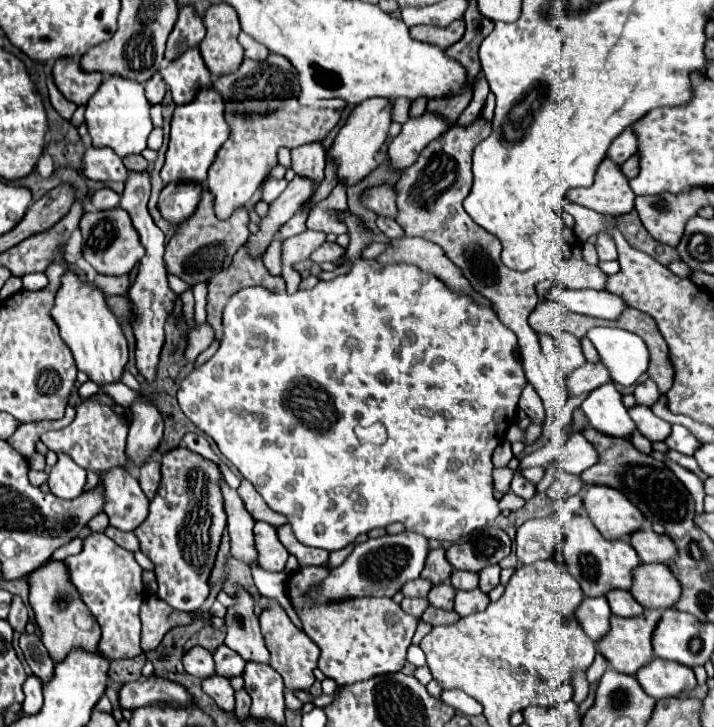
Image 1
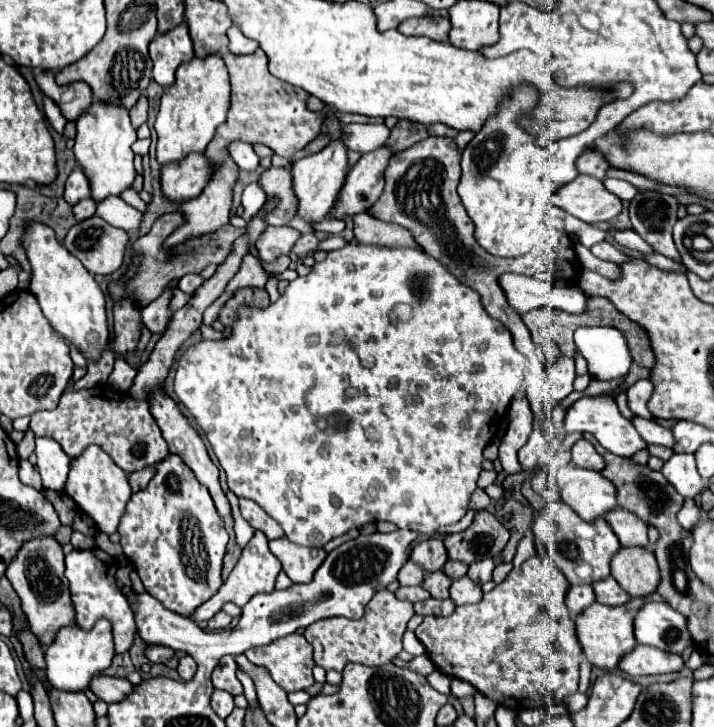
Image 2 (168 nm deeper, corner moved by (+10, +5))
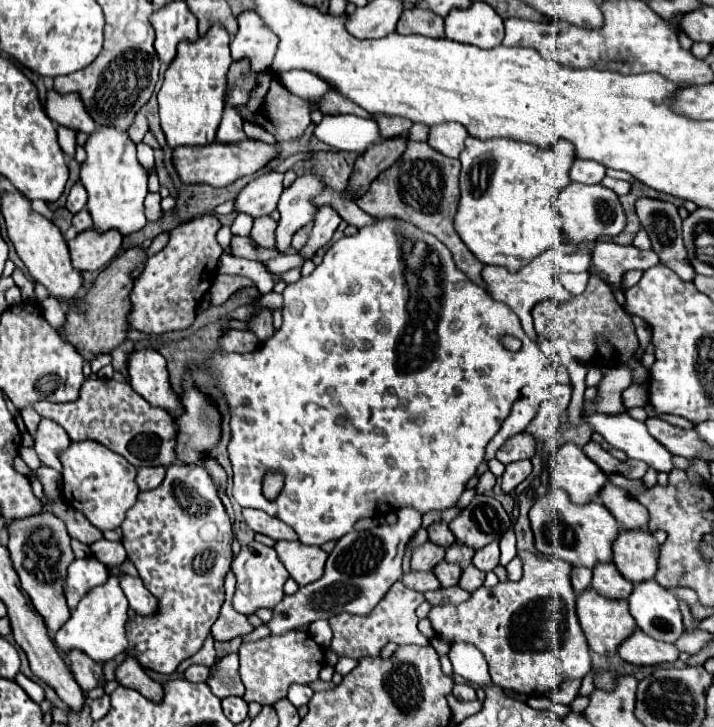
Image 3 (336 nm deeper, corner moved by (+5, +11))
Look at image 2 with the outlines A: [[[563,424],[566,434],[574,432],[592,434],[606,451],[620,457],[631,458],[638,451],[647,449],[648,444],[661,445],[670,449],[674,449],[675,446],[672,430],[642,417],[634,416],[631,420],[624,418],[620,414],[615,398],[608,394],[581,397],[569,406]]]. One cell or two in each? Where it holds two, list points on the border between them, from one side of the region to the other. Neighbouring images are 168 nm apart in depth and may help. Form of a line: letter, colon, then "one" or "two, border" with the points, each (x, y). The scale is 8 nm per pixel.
A: two, border (631, 419), (632, 426), (639, 436), (648, 443)

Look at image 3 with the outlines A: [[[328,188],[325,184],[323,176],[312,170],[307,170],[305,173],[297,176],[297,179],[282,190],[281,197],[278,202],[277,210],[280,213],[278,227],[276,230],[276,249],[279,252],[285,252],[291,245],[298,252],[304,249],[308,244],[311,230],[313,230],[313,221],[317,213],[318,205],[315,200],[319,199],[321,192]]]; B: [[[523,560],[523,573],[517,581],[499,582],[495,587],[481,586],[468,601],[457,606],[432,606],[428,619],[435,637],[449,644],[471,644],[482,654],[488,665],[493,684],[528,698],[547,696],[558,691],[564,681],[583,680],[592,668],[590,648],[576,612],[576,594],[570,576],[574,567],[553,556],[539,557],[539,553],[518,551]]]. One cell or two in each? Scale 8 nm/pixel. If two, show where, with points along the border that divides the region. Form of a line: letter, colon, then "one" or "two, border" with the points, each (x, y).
A: two, border (312, 222), (303, 225), (292, 236), (291, 244)
B: one

